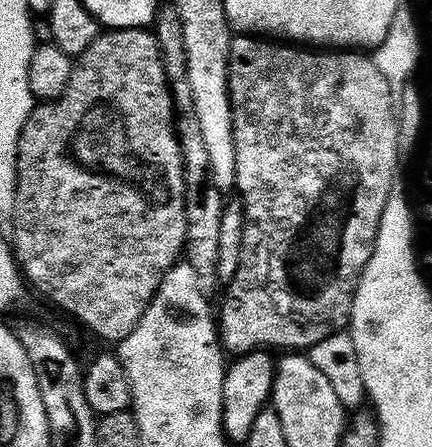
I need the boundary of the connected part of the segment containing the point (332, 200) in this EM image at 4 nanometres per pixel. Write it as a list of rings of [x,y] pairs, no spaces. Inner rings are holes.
[[[236,33],[232,36],[228,50],[228,96],[232,102],[235,190],[244,207],[244,228],[242,261],[238,261],[238,273],[234,273],[232,280],[223,288],[224,300],[220,303],[220,311],[218,307],[218,342],[225,352],[233,351],[233,356],[239,357],[248,351],[277,349],[276,347],[307,349],[349,326],[356,286],[360,283],[360,274],[372,260],[376,236],[380,234],[378,225],[382,221],[382,209],[386,209],[392,182],[398,178],[396,163],[401,162],[398,111],[390,93],[390,85],[386,77],[382,77],[375,62],[364,55],[367,54],[357,53],[352,49],[332,49],[321,53],[316,49],[305,49],[300,45],[289,45],[284,41],[273,41],[251,33]]]

